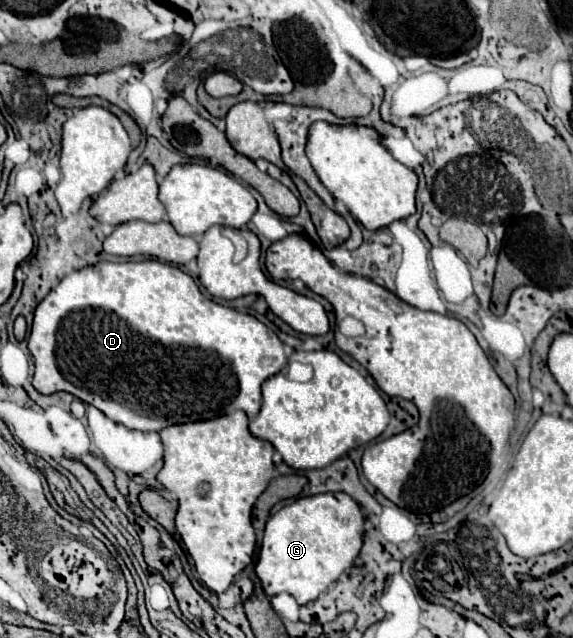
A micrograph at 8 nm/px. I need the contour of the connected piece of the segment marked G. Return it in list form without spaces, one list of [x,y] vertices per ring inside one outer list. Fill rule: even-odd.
[[[315,494],[297,498],[295,502],[283,506],[279,512],[275,512],[265,526],[265,536],[261,542],[259,560],[255,566],[255,572],[263,584],[263,590],[269,596],[275,596],[279,592],[291,594],[299,604],[307,604],[315,600],[323,590],[327,590],[349,566],[353,566],[355,558],[359,556],[359,550],[363,546],[363,512],[349,494]]]

